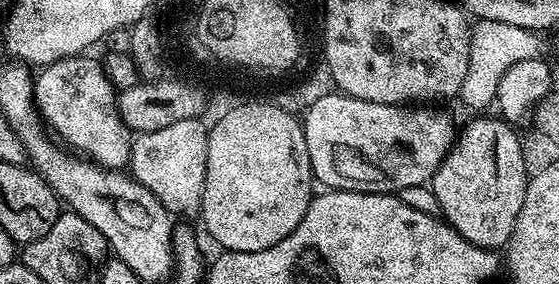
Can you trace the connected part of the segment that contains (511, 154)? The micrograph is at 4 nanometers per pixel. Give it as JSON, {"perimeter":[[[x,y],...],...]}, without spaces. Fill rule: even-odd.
{"perimeter":[[[502,117],[495,119],[471,119],[467,128],[456,134],[455,142],[447,150],[447,156],[429,181],[431,192],[437,197],[437,205],[443,210],[442,218],[450,223],[461,237],[473,245],[488,249],[506,248],[515,228],[517,215],[525,201],[525,189],[529,178],[527,159],[523,156],[523,147],[515,136],[516,128]]]}

